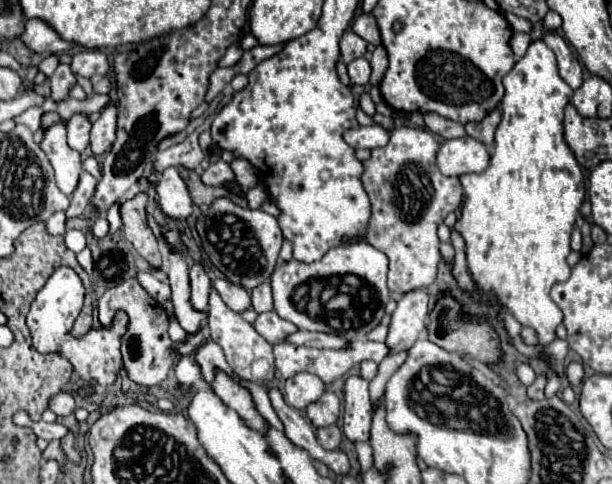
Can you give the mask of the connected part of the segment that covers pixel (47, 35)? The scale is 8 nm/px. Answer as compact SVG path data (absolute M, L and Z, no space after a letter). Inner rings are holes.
M27 19L21 41L35 53L43 53L43 55L65 53L71 47L75 47L75 43L63 41L57 35L57 31L53 31L53 27L49 27L49 23L45 23L43 19Z

